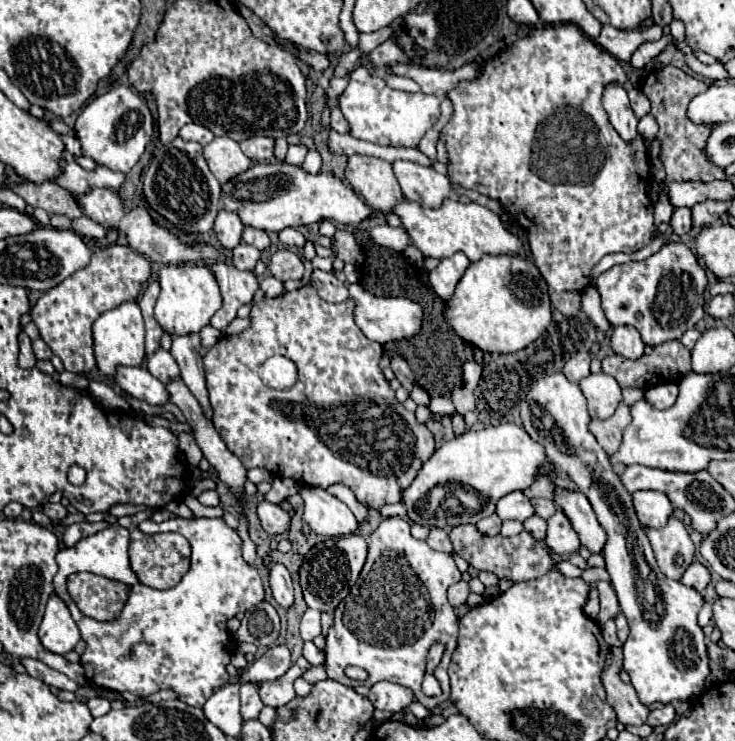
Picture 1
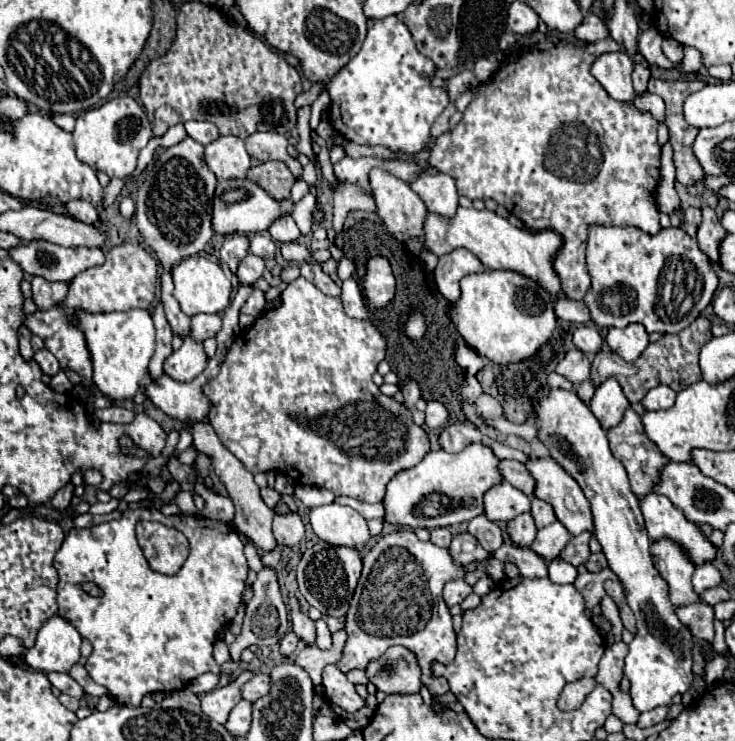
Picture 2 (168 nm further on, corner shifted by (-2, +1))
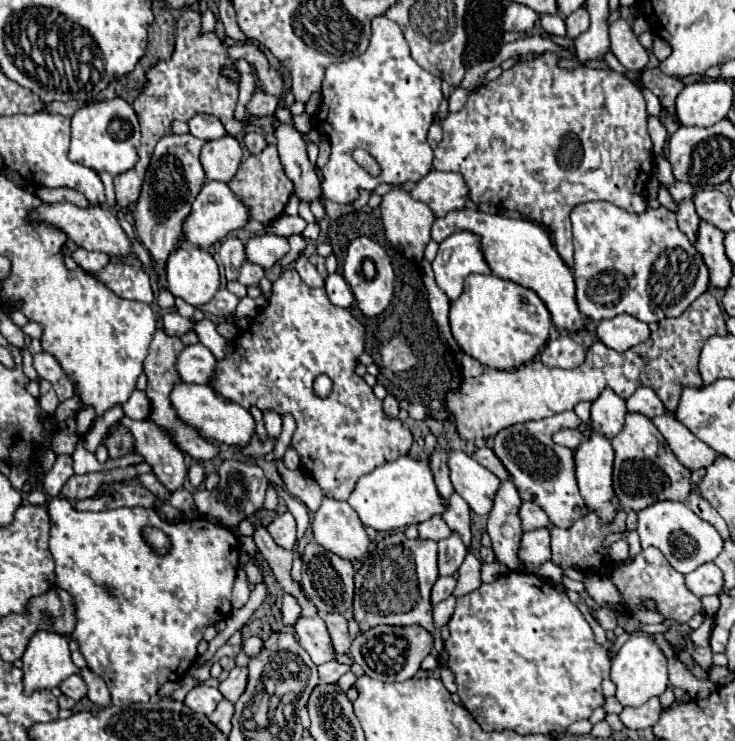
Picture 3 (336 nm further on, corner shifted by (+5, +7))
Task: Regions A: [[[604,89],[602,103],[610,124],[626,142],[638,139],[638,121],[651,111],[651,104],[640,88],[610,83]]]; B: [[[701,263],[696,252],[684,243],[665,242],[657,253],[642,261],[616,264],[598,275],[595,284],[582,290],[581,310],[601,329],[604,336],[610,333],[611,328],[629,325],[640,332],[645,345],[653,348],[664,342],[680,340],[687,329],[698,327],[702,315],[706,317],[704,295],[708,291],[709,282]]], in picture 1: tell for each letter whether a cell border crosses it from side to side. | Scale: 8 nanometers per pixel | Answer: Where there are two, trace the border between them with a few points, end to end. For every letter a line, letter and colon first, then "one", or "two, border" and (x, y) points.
A: two, border (628, 87), (629, 104), (638, 120)
B: two, border (595, 284), (595, 289), (599, 294), (601, 310), (611, 327)

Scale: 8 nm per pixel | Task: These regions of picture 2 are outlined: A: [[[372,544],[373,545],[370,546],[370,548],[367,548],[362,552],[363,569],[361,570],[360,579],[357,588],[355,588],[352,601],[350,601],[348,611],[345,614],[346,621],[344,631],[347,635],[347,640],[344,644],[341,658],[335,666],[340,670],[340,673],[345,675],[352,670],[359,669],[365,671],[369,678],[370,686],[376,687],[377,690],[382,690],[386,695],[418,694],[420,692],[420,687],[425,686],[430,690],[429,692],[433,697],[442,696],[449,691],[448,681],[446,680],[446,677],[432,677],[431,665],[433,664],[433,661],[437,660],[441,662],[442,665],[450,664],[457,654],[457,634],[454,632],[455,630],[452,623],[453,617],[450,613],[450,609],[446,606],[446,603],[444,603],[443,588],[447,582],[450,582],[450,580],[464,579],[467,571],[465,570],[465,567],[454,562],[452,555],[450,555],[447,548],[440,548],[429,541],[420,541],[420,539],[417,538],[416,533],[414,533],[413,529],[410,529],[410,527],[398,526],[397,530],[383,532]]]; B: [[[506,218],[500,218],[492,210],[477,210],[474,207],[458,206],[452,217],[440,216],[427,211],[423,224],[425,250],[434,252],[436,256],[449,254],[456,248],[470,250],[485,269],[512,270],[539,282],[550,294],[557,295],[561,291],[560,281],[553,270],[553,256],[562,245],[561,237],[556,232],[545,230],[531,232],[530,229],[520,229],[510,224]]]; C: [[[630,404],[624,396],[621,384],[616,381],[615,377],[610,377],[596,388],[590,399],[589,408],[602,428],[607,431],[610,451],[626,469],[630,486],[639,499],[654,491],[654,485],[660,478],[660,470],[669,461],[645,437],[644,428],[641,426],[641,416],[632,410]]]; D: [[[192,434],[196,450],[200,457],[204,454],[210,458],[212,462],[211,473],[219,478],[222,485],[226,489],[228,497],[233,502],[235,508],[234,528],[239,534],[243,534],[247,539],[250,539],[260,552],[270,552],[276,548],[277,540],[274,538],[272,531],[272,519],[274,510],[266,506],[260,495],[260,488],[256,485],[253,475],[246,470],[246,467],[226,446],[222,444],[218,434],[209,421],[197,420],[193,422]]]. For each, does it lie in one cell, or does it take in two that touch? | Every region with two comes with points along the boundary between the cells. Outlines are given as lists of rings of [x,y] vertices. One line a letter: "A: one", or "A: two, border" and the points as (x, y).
A: two, border (364, 670), (393, 645), (401, 645), (414, 657), (423, 685)
B: one
C: two, border (629, 407), (623, 412), (620, 420), (606, 430)
D: one

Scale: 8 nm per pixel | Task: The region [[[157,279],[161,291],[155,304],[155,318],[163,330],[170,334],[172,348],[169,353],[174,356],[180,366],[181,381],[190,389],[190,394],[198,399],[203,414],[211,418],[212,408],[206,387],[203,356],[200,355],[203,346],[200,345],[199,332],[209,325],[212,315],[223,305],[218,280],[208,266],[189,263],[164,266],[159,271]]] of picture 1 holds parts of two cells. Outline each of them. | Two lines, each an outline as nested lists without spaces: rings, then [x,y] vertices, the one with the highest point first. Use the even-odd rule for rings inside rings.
[[[171,264],[159,271],[161,291],[155,304],[155,318],[168,334],[187,335],[200,332],[209,325],[210,318],[223,305],[216,276],[205,265]]]
[[[192,332],[187,335],[170,334],[172,348],[169,353],[174,356],[181,369],[181,381],[184,382],[190,394],[199,401],[203,414],[207,418],[212,417],[212,408],[206,387],[206,378],[203,365],[203,356],[200,350],[201,338],[199,332]]]

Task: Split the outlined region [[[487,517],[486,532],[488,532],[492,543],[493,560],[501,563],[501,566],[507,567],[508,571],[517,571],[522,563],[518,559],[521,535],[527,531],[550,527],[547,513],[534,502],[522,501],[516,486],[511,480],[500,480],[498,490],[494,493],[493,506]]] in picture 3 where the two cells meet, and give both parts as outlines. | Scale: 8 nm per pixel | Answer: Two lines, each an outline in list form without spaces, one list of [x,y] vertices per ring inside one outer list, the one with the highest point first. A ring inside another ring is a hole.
[[[500,480],[487,516],[486,532],[492,543],[493,560],[507,567],[508,571],[517,571],[522,563],[518,559],[518,548],[524,533],[519,518],[521,504],[521,497],[513,482]]]
[[[522,501],[519,507],[519,518],[521,519],[521,528],[524,532],[550,527],[547,513],[534,502]]]

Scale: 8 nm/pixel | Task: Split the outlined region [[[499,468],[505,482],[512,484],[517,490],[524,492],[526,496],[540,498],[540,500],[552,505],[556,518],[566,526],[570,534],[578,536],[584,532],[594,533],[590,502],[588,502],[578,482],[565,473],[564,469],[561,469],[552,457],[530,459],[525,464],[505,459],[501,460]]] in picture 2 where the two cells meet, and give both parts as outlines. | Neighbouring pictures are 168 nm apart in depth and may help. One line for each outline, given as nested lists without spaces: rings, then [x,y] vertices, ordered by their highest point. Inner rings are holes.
[[[541,457],[534,460],[530,459],[525,465],[532,478],[536,480],[534,497],[552,505],[556,518],[566,526],[570,534],[578,536],[578,534],[583,534],[584,532],[594,533],[594,521],[590,502],[588,502],[578,482],[565,473],[564,469],[557,465],[556,460],[552,457]]]
[[[501,460],[499,466],[505,482],[512,484],[517,490],[526,494],[526,496],[534,497],[536,491],[536,480],[532,478],[528,472],[526,465],[516,460]]]

